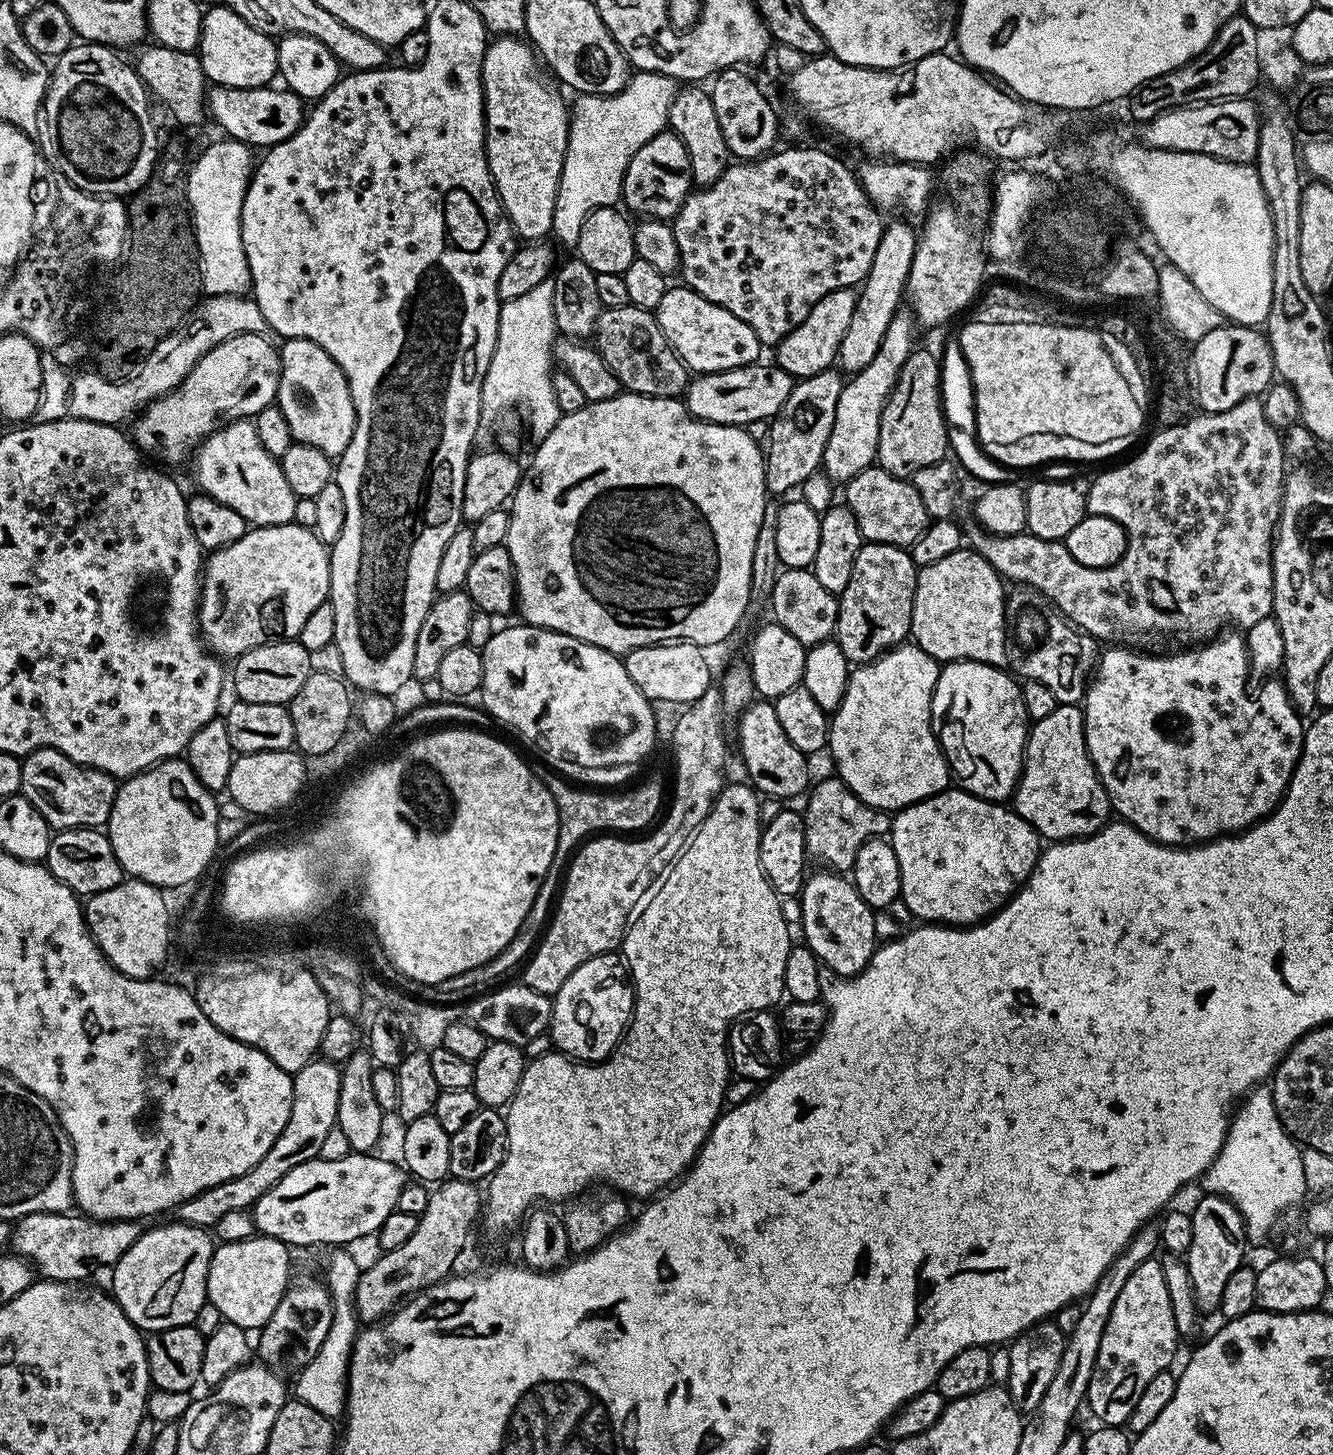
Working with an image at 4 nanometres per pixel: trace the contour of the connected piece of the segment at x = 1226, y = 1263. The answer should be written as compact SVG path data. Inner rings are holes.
M1213 1194L1201 1195L1196 1209L1190 1215L1194 1222L1194 1239L1190 1241L1190 1250L1186 1257L1190 1270L1190 1282L1194 1282L1194 1298L1201 1313L1215 1313L1220 1307L1222 1290L1234 1270L1245 1263L1244 1246L1246 1237L1242 1214L1226 1197Z

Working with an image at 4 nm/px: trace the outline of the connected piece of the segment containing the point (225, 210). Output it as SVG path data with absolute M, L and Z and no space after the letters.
M234 139L208 145L189 167L185 177L185 200L201 262L201 289L208 296L245 295L251 289L249 262L241 238L241 208L254 168L251 147Z

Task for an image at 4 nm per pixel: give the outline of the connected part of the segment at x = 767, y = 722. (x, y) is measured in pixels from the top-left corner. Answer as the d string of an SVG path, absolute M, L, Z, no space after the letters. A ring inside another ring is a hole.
M753 702L745 712L739 713L738 720L740 720L740 756L744 759L745 770L748 771L747 779L757 793L781 802L787 802L791 796L798 795L800 791L803 793L810 784L809 757L799 752L794 742L790 742L790 738L786 738L786 730L782 730L782 726L778 723L775 703Z

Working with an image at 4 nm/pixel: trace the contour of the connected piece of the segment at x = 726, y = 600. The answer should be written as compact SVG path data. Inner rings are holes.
M627 390L621 391L620 395L614 398L606 398L606 402L589 402L582 406L582 410L574 410L561 415L559 422L546 434L543 440L535 445L536 453L532 456L532 468L523 469L520 484L516 487L516 493L510 501L510 530L506 547L512 559L512 574L516 581L516 599L518 601L518 612L522 615L523 623L531 624L533 628L549 628L551 632L561 632L570 638L578 638L587 644L598 646L607 652L627 654L635 648L645 648L647 644L662 644L665 642L687 642L697 646L704 644L723 645L727 636L738 625L738 620L746 608L746 602L750 599L751 592L751 563L754 557L754 546L758 539L759 528L762 526L763 511L770 499L767 484L764 481L765 449L751 436L747 427L738 424L715 424L709 420L700 420L697 416L688 411L687 403L683 399L671 396L643 396L637 392Z

